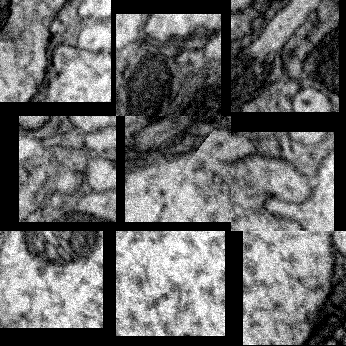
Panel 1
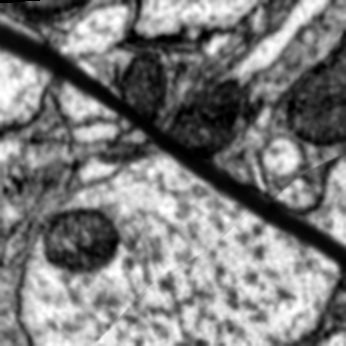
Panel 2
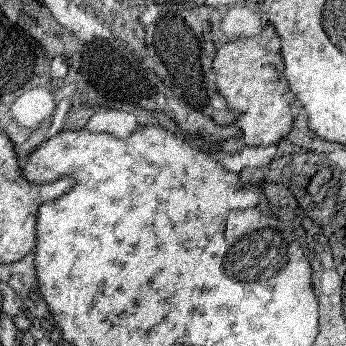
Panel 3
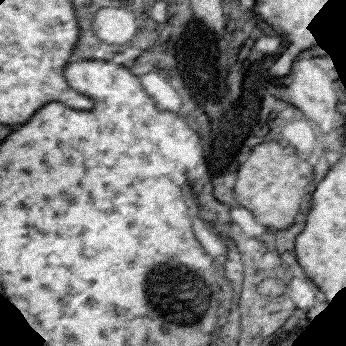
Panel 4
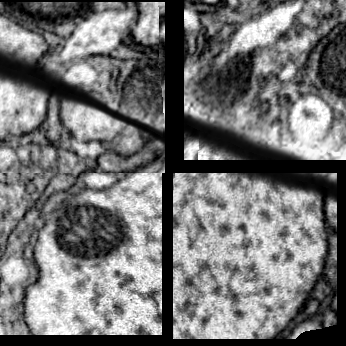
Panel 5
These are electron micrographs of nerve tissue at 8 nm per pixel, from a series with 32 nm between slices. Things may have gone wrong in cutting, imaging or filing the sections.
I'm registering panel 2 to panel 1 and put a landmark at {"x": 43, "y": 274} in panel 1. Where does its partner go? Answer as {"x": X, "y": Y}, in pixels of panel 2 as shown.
{"x": 65, "y": 282}

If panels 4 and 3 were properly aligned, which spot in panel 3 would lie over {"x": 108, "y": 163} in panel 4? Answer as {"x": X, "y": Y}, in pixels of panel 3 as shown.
{"x": 124, "y": 206}

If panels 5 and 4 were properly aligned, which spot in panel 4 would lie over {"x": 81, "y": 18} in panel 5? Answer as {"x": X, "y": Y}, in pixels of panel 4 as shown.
{"x": 339, "y": 91}

